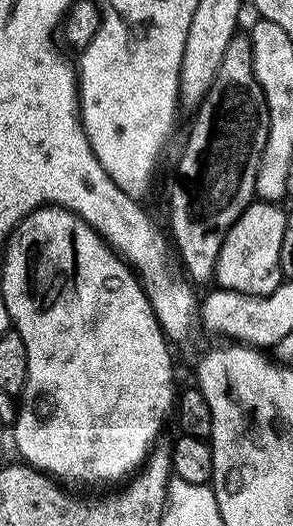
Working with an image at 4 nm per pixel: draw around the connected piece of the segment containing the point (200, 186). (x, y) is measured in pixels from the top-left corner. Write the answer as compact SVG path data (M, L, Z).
M237 33L227 44L223 64L219 64L219 72L195 114L197 119L177 166L181 186L175 187L169 198L169 226L173 229L172 243L174 240L177 244L176 257L184 273L197 283L214 277L225 237L250 209L249 201L254 201L259 164L269 135L269 109L255 76L248 33Z

